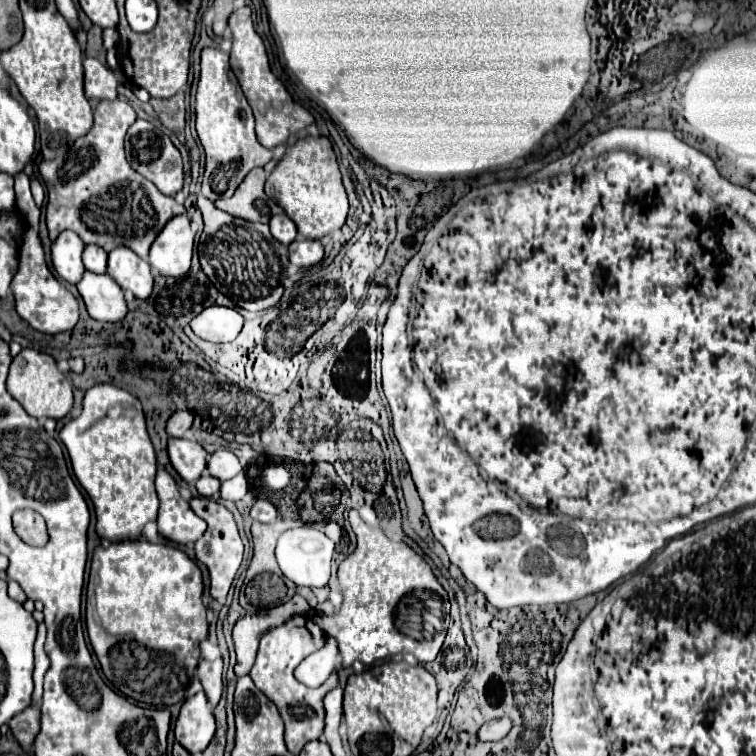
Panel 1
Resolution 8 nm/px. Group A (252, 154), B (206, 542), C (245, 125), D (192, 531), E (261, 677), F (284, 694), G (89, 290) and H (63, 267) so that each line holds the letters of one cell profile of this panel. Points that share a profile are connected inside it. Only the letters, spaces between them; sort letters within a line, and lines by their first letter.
A C
B
D
E F
G
H

